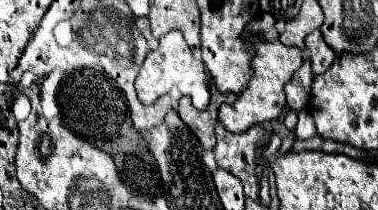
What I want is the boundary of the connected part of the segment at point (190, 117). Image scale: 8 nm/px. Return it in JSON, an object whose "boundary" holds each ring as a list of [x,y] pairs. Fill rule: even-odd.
{"boundary":[[[214,95],[212,97],[212,103],[206,111],[196,111],[190,97],[183,96],[178,101],[178,113],[180,117],[184,119],[184,123],[194,131],[194,135],[200,139],[202,147],[206,151],[212,151],[214,145],[216,145],[216,137],[214,137],[214,127],[218,123],[218,107],[222,103],[228,103],[228,101],[234,101],[236,95]]]}

